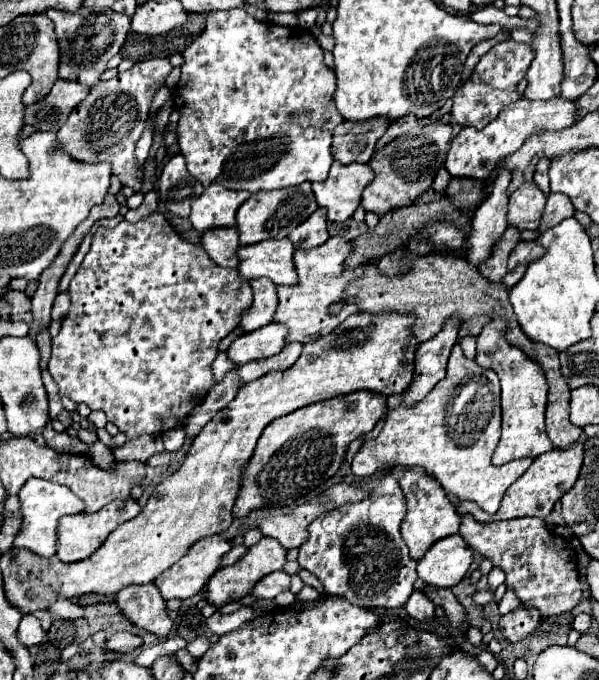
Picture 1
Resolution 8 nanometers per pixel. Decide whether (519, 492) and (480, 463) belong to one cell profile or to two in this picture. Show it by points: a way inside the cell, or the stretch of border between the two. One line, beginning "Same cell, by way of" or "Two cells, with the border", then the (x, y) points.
Two cells, with the border (462, 499), (477, 503), (485, 512), (496, 513), (510, 485), (513, 485), (520, 477), (524, 476), (526, 469), (532, 465), (535, 458)

